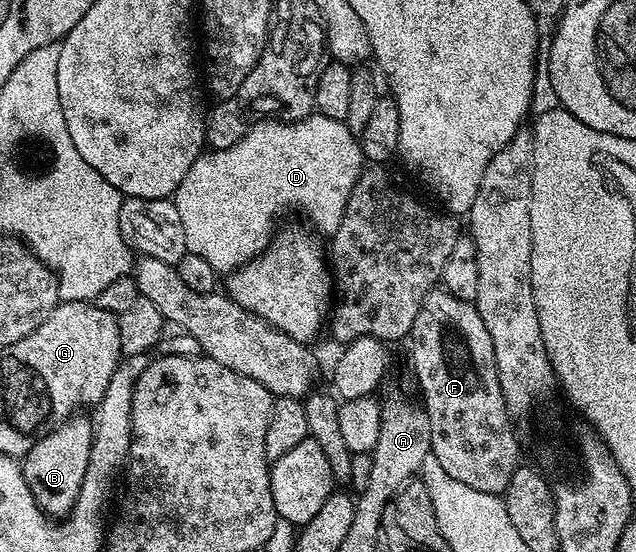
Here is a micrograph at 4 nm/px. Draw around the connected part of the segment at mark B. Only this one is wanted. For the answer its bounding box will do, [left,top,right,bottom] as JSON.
[21,415,94,519]

